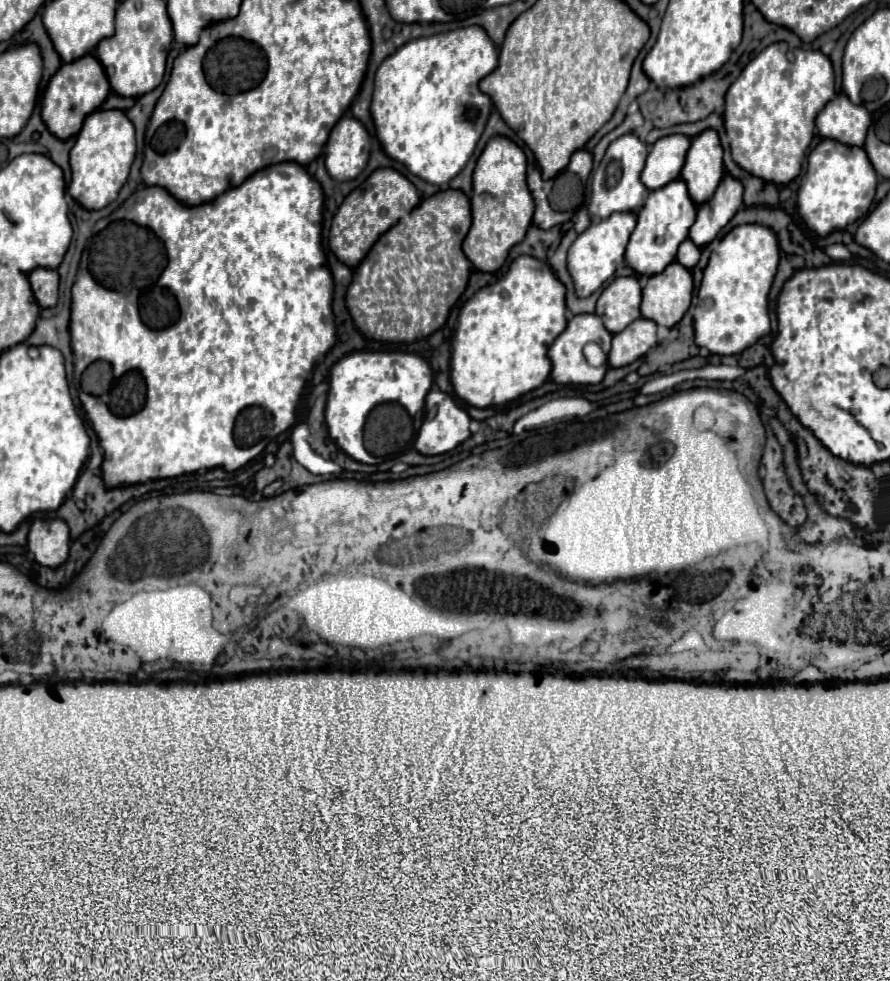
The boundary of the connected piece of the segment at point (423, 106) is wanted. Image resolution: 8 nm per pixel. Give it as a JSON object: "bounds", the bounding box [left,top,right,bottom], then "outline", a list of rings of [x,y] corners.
{"bounds":[370,25,498,185],"outline":[[[480,25],[412,39],[408,45],[396,49],[392,57],[386,57],[376,71],[370,111],[374,117],[376,135],[388,157],[404,163],[410,173],[434,185],[448,183],[454,175],[458,175],[470,159],[492,111],[492,99],[480,91],[478,81],[492,73],[496,65],[498,51]]]}

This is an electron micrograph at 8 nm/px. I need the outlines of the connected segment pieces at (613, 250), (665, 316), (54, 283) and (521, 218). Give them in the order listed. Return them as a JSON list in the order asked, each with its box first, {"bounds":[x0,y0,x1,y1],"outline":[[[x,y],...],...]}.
[{"bounds":[568,213,636,297],"outline":[[[612,213],[608,221],[594,221],[582,235],[578,235],[578,239],[570,245],[568,251],[568,271],[574,279],[578,297],[590,297],[610,277],[614,277],[618,265],[624,261],[624,251],[634,227],[636,227],[634,213]]]},{"bounds":[642,261,692,325],"outline":[[[678,261],[670,263],[662,273],[652,275],[642,291],[642,317],[658,325],[676,325],[690,307],[692,275]]]},{"bounds":[28,267,58,307],"outline":[[[36,267],[28,273],[32,291],[36,295],[36,301],[40,307],[54,307],[58,301],[58,271]]]},{"bounds":[462,135,534,273],"outline":[[[496,135],[484,147],[474,169],[472,227],[462,245],[472,265],[488,273],[498,271],[508,257],[508,251],[524,239],[532,225],[532,213],[534,201],[526,185],[526,155],[514,141]]]}]

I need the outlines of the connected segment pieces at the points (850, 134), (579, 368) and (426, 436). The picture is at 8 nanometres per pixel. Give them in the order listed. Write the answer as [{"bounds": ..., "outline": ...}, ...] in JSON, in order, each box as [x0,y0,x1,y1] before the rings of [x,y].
[{"bounds":[816,93,870,145],"outline":[[[844,93],[836,95],[816,117],[816,127],[822,137],[838,139],[846,145],[864,145],[870,111],[852,103]]]},{"bounds":[548,313,612,385],"outline":[[[580,313],[580,315],[574,315],[570,321],[568,321],[568,327],[556,337],[556,341],[550,345],[548,349],[548,357],[552,361],[552,373],[550,377],[556,381],[556,383],[562,383],[562,385],[568,385],[568,383],[574,383],[574,385],[594,385],[594,383],[600,383],[604,379],[604,373],[606,373],[606,365],[602,367],[590,367],[582,355],[582,347],[590,341],[598,343],[606,353],[610,351],[610,339],[612,339],[612,333],[608,333],[608,329],[604,329],[604,323],[600,321],[600,317],[596,317],[594,313]]]},{"bounds":[416,387,470,455],"outline":[[[434,387],[426,397],[426,417],[416,437],[416,449],[422,455],[440,455],[452,451],[470,437],[470,415],[454,399]]]}]

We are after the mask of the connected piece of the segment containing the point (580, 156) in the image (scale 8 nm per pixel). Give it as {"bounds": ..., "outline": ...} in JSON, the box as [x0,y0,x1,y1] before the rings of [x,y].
{"bounds":[568,149,594,181],"outline":[[[578,149],[578,151],[572,155],[572,159],[570,159],[568,171],[576,173],[582,181],[586,181],[588,175],[590,175],[590,171],[592,171],[592,163],[594,163],[592,153],[586,151],[586,149]]]}

